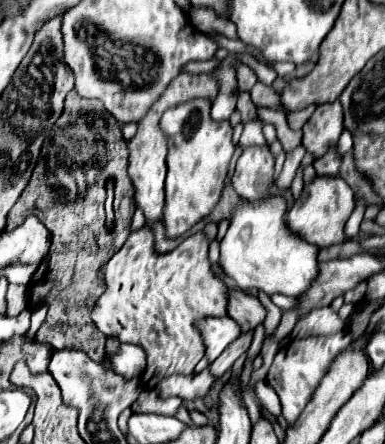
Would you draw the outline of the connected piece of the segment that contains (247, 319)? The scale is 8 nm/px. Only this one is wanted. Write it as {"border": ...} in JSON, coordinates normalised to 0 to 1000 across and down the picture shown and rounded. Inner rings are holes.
{"border":[[[592,653],[592,712],[629,739],[660,743],[691,712],[686,689],[634,653]]]}

